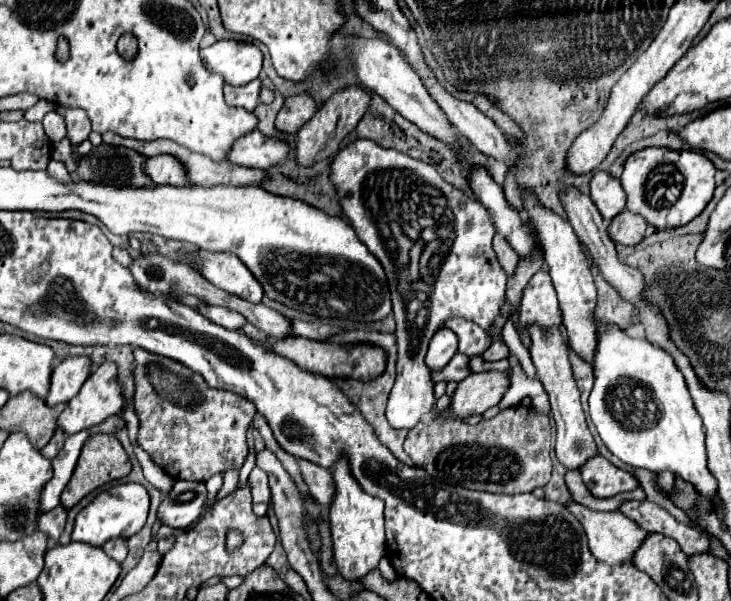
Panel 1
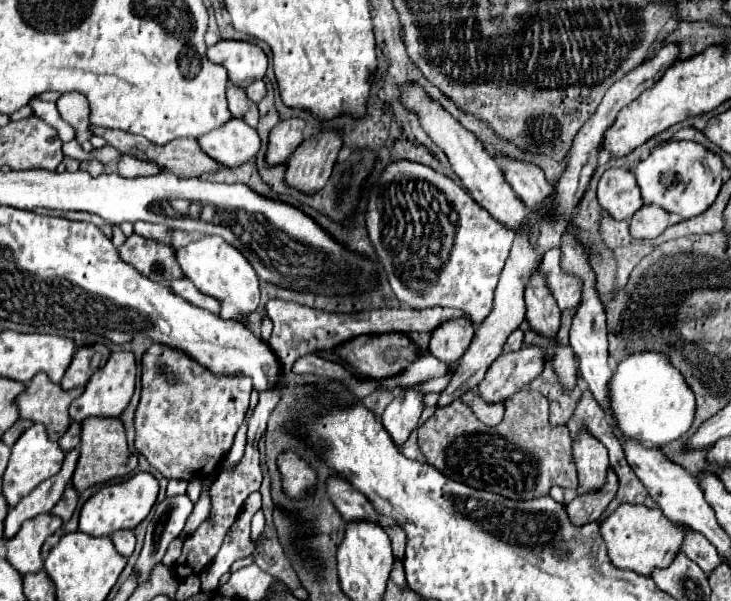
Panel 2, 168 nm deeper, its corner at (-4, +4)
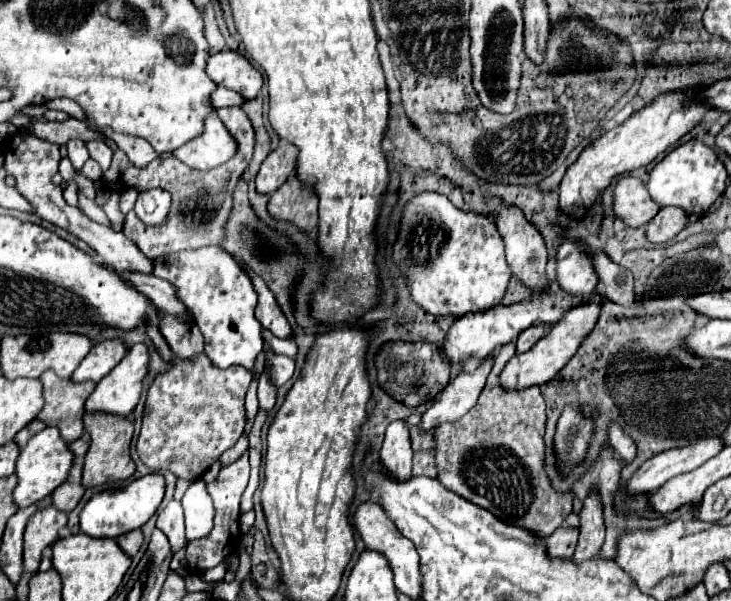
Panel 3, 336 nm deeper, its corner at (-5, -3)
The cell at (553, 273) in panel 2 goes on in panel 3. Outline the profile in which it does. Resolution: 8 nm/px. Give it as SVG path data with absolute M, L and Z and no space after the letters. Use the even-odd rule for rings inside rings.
M564 241L556 253L556 277L558 285L572 295L590 297L598 285L592 261L574 241Z

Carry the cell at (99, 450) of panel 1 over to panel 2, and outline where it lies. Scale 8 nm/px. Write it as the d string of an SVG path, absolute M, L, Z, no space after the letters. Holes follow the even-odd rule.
M85 418L81 426L83 426L81 446L79 446L81 456L79 456L77 470L71 478L71 484L77 488L77 492L83 492L85 488L101 484L101 482L109 482L113 478L127 476L135 470L137 456L129 452L121 418Z

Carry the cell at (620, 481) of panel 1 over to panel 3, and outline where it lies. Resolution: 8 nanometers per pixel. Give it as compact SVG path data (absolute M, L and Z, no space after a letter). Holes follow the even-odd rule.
M558 527L548 537L548 551L552 557L572 557L578 543L578 527Z

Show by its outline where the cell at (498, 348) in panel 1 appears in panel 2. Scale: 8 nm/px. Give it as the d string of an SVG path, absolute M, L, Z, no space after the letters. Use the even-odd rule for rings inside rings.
M515 330L515 332L509 336L503 352L515 352L515 350L519 350L521 346L523 346L523 330Z

